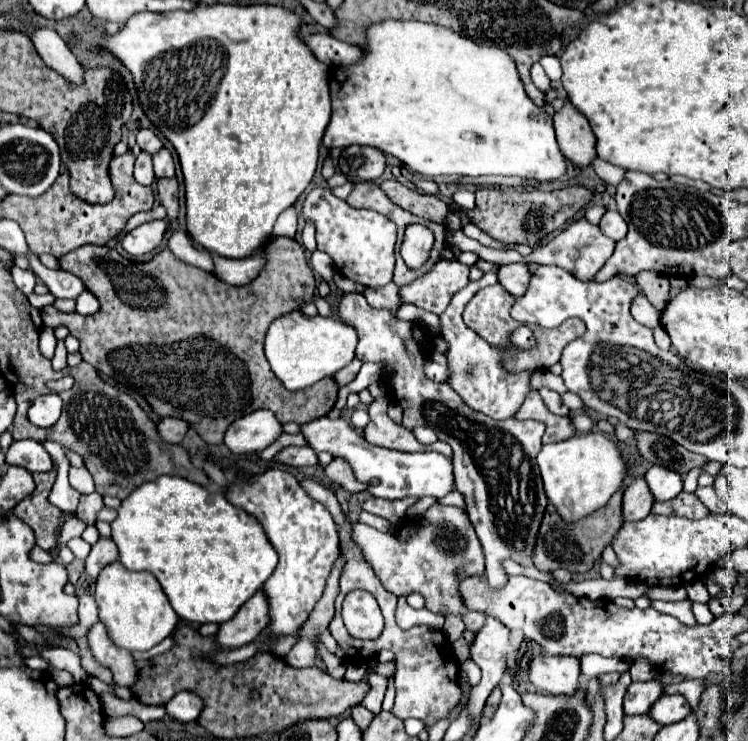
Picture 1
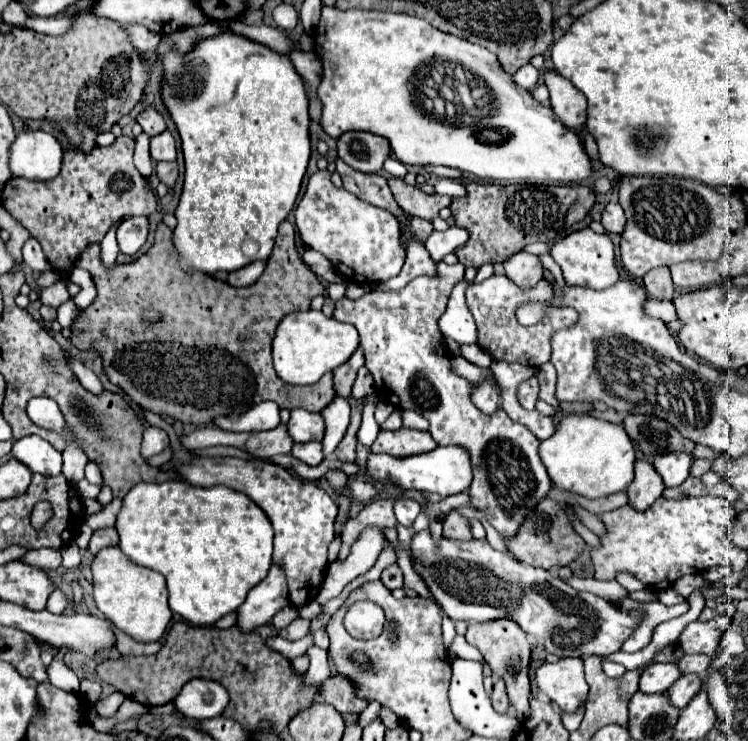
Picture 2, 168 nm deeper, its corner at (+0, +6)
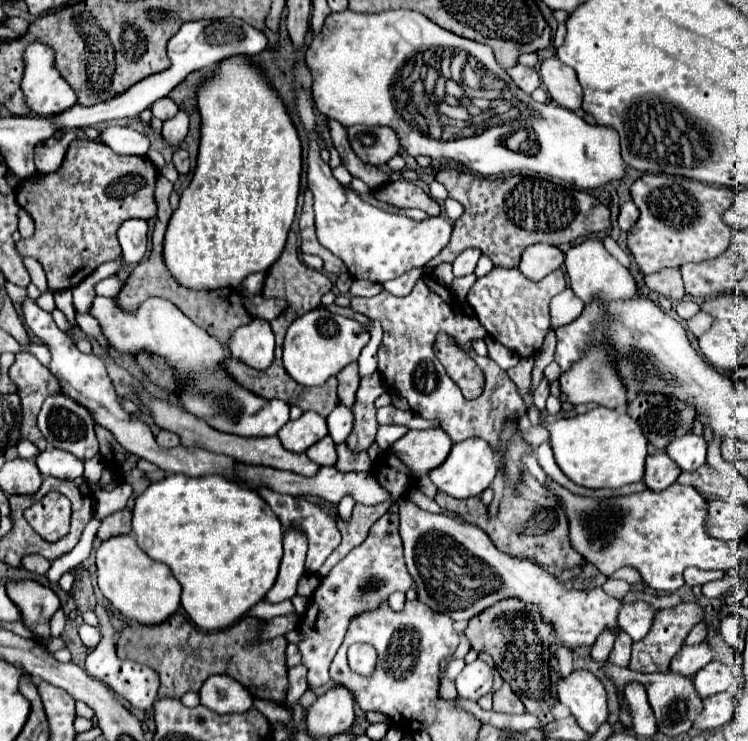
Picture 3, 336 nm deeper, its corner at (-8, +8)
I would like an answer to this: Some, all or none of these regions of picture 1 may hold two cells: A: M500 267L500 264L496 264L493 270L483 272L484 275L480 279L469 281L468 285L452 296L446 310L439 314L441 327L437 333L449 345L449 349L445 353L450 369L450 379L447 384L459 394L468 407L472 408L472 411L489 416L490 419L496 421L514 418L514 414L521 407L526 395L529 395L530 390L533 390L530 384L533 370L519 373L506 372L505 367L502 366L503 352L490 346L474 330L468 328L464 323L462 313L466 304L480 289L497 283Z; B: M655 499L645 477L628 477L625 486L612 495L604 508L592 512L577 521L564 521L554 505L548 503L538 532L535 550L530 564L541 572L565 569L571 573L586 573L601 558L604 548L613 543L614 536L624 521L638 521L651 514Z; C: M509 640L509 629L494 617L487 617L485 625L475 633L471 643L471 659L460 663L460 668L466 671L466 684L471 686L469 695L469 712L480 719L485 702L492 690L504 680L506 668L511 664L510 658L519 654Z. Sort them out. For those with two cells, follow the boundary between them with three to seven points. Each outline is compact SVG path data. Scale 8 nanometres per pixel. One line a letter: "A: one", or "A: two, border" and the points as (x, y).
A: one
B: two, border (624, 486), (620, 502), (622, 518), (624, 520)
C: two, border (470, 659), (478, 666), (481, 673), (480, 680), (471, 687)

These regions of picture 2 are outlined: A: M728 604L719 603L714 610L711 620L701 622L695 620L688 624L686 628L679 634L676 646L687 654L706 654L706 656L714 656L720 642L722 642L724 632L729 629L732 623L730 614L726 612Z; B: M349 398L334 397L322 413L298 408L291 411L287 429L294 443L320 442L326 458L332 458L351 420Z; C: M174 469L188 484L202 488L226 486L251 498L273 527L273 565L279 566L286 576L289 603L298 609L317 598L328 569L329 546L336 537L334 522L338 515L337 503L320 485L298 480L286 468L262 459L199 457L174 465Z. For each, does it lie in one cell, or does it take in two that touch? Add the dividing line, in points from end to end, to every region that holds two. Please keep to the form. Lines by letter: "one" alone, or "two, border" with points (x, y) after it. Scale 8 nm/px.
A: one
B: two, border (322, 413), (325, 429), (321, 443)
C: one

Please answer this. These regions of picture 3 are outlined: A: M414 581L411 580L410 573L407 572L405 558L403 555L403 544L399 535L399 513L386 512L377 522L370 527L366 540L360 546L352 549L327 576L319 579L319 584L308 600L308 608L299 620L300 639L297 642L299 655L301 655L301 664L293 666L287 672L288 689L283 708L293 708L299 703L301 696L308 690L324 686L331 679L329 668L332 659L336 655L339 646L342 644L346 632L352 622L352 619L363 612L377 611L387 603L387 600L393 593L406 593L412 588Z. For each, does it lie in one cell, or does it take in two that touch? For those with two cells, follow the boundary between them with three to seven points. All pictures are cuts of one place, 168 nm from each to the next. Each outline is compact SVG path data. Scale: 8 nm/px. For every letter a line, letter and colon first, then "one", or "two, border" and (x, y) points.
A: two, border (301, 662), (306, 669), (306, 682), (309, 688)

